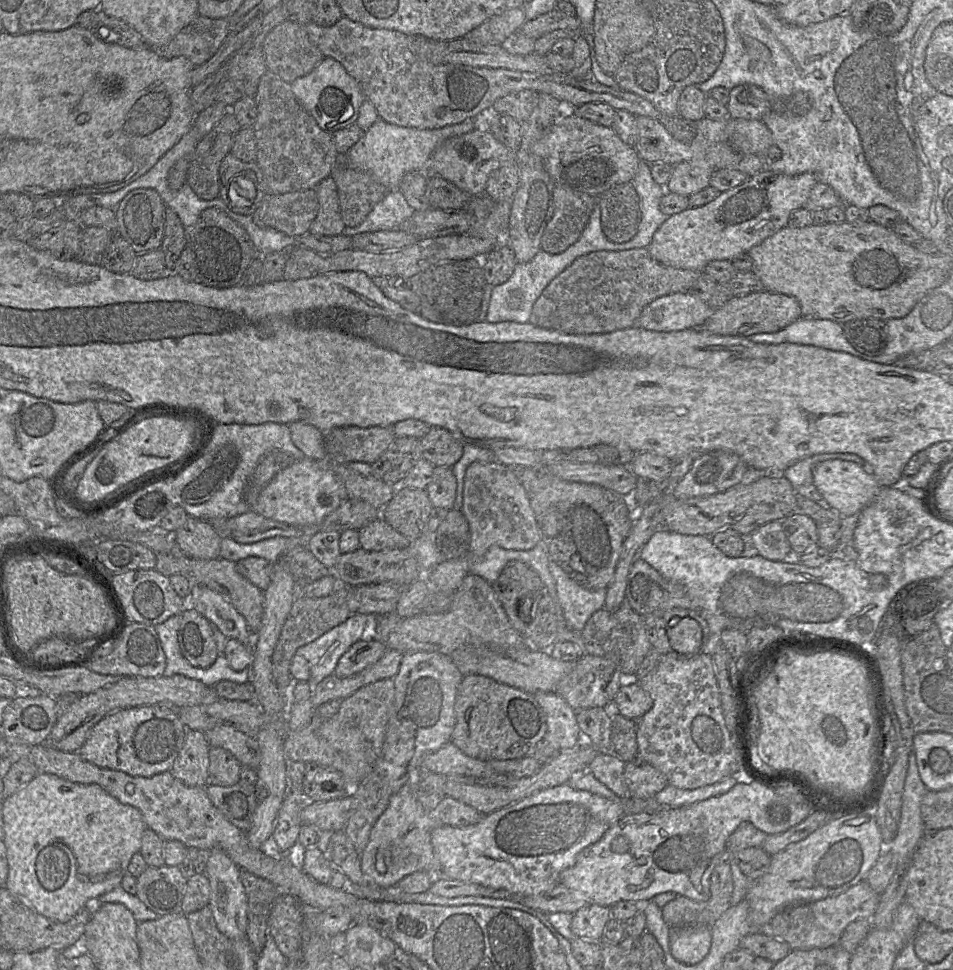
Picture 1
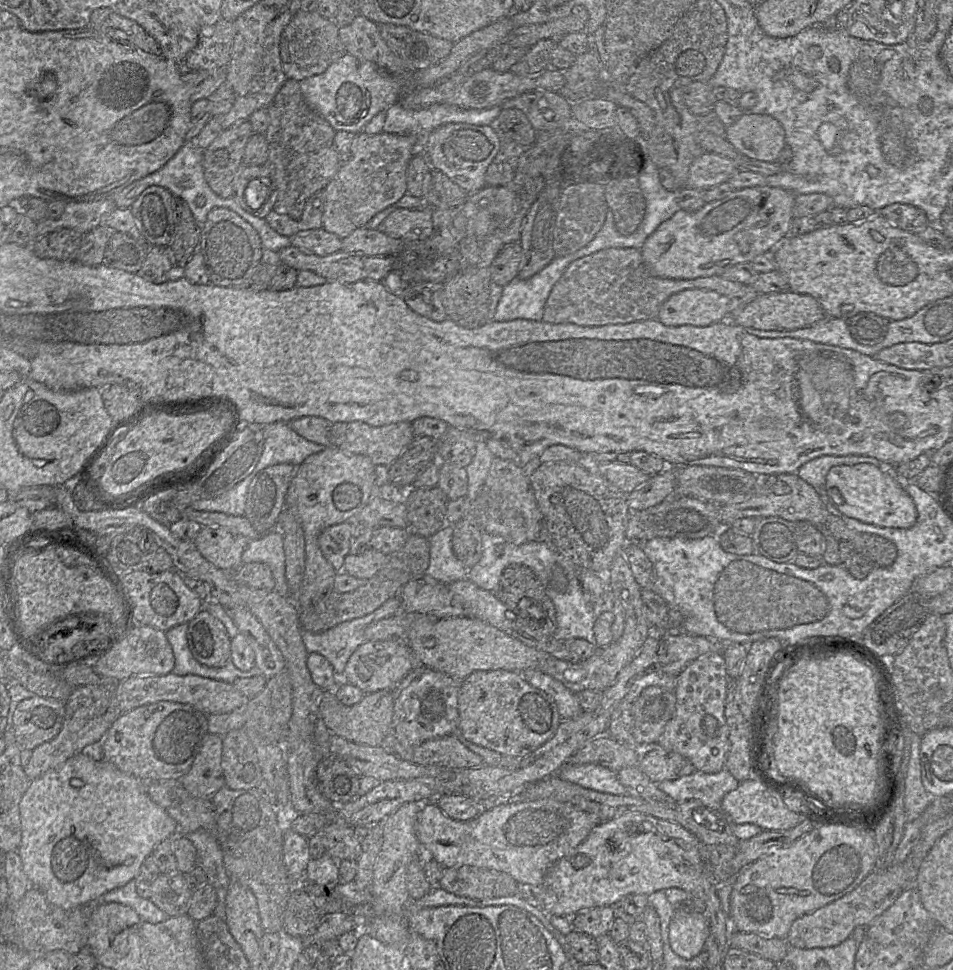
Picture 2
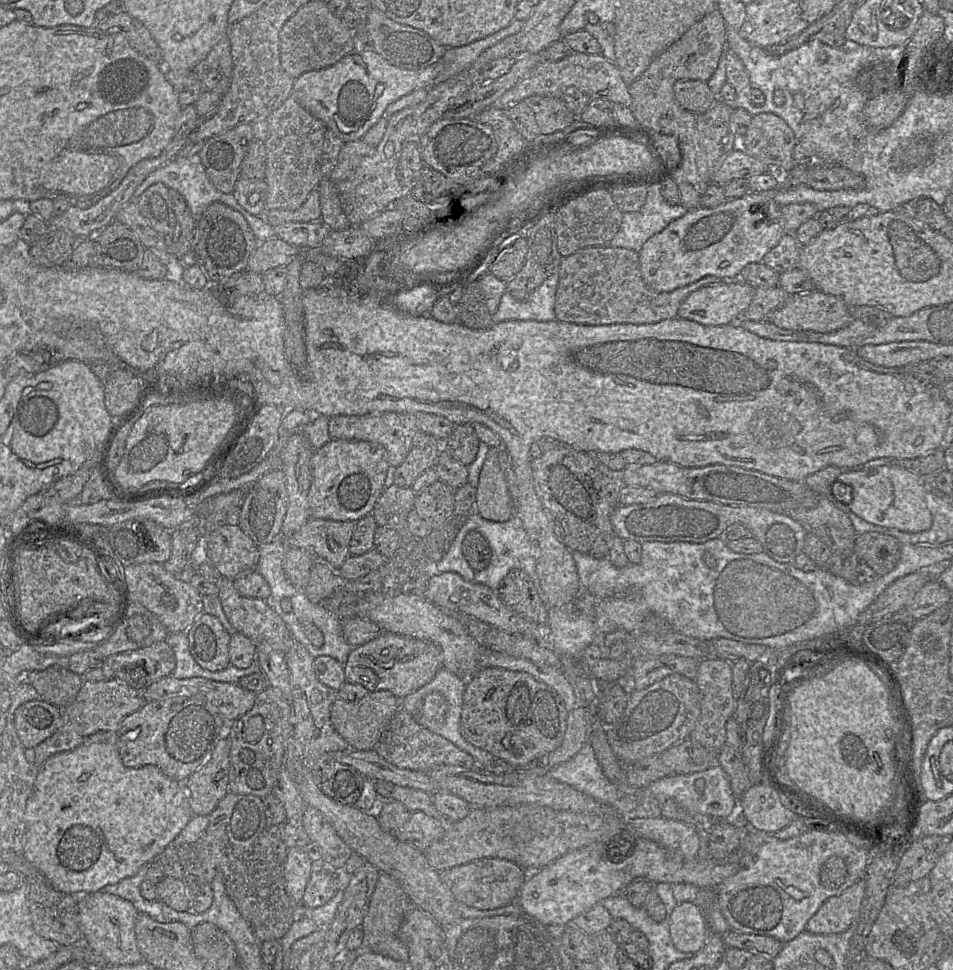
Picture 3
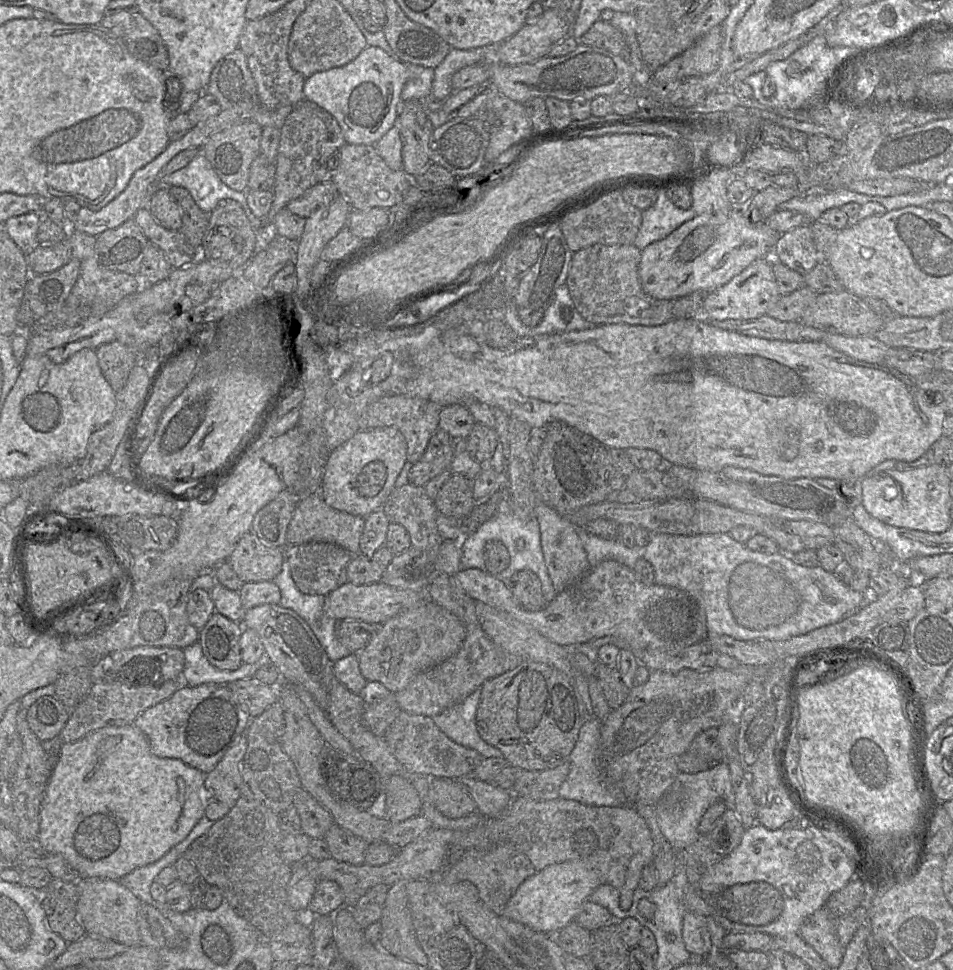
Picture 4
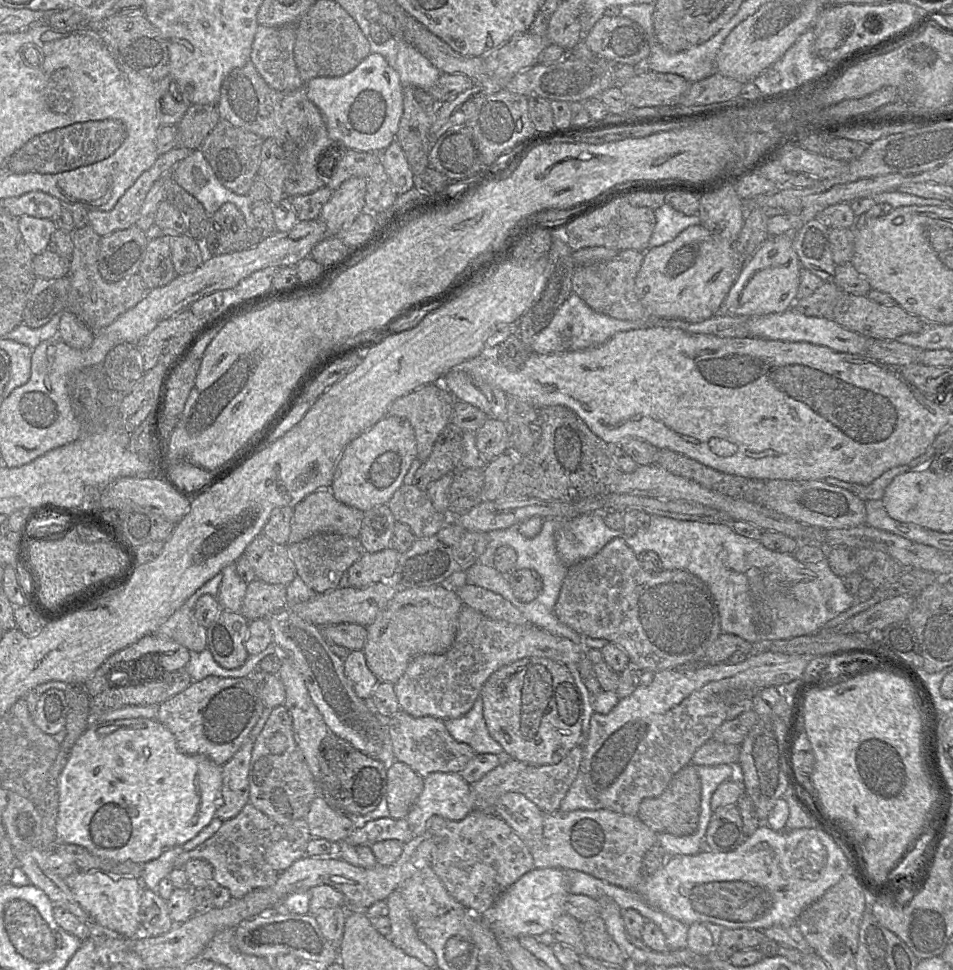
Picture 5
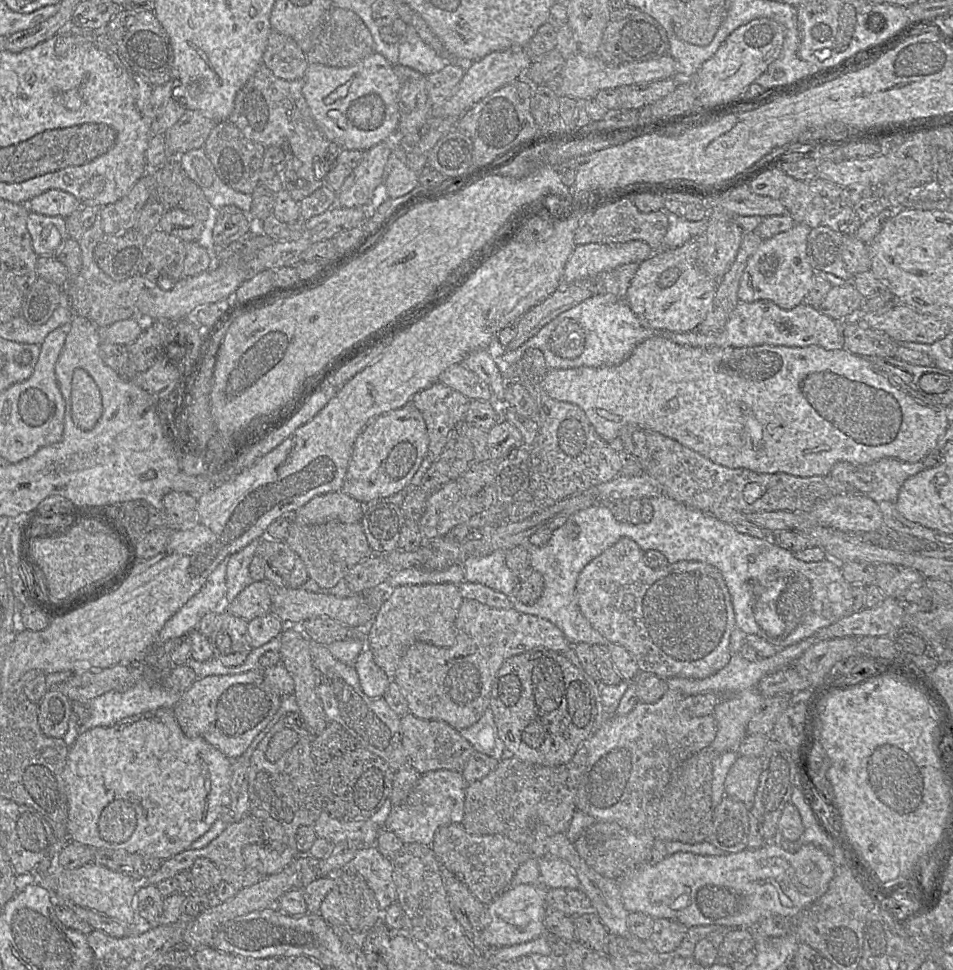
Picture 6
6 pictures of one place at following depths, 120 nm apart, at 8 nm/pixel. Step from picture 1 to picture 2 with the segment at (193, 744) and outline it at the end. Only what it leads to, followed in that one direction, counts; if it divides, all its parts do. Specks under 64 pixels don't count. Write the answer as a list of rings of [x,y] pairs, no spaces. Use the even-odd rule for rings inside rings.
[[[208,733],[190,771],[178,779],[193,797],[212,799],[225,786],[222,752],[223,737]]]

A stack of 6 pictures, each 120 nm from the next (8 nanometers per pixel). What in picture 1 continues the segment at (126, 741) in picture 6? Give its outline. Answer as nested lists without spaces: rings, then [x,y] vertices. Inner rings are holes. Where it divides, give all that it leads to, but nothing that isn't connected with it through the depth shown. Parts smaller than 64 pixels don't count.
[[[39,772],[30,782],[3,801],[4,845],[8,860],[8,876],[4,887],[12,894],[24,900],[39,914],[58,922],[66,922],[82,908],[95,905],[98,898],[121,884],[128,872],[128,865],[135,853],[141,848],[142,835],[147,829],[141,812],[130,805],[122,804],[97,784],[80,784],[58,777],[54,774]]]

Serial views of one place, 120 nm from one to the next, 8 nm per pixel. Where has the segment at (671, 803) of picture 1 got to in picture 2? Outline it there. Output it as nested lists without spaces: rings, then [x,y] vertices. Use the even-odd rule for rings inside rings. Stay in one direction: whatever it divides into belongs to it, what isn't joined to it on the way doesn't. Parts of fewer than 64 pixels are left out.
[[[726,769],[717,773],[693,773],[676,780],[656,783],[658,788],[677,803],[696,799],[714,811],[721,811],[723,797],[735,790],[740,782]]]

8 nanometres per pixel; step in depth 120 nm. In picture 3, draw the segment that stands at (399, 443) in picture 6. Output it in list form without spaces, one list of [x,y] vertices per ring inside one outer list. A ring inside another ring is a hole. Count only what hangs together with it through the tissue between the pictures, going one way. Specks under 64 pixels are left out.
[[[330,439],[314,450],[311,458],[311,485],[307,495],[310,517],[353,521],[370,514],[383,491],[389,468],[384,447],[378,443]]]

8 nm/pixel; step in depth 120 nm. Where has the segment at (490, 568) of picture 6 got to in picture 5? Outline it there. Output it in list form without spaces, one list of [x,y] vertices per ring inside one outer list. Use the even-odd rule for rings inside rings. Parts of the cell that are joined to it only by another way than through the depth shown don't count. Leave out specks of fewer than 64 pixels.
[[[476,563],[467,570],[467,584],[473,584],[500,594],[516,607],[517,599],[506,574],[493,566]]]

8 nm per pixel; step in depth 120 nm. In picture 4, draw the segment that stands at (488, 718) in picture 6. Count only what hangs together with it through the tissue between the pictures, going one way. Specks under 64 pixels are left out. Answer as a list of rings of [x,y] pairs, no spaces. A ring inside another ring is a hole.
[[[480,688],[464,701],[432,717],[437,727],[451,740],[477,751],[483,759],[502,757],[502,752],[485,742],[478,733],[476,713],[480,700]]]

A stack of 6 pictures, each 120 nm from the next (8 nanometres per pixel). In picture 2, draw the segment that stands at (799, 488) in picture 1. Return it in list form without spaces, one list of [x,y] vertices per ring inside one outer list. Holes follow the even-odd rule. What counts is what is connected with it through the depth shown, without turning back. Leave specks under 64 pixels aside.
[[[825,455],[805,463],[798,469],[796,474],[815,489],[829,513],[834,516],[842,517],[828,494],[826,476],[829,470],[834,466],[855,465],[860,463],[872,464],[879,467],[881,470],[890,470],[894,473],[895,465],[883,464],[874,457],[860,455]]]

